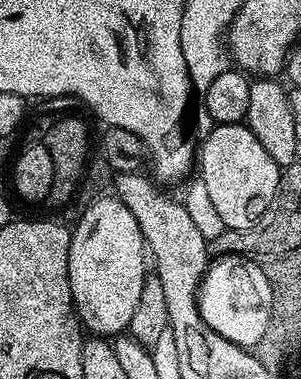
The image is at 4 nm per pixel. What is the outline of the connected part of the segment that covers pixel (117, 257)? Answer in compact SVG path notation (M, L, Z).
M116 195L101 197L82 211L77 226L72 226L71 229L67 271L77 320L90 334L113 339L128 330L131 315L135 315L135 306L139 304L139 295L143 291L143 283L147 276L145 261L147 265L145 236L141 233L135 215L127 211L127 207Z

